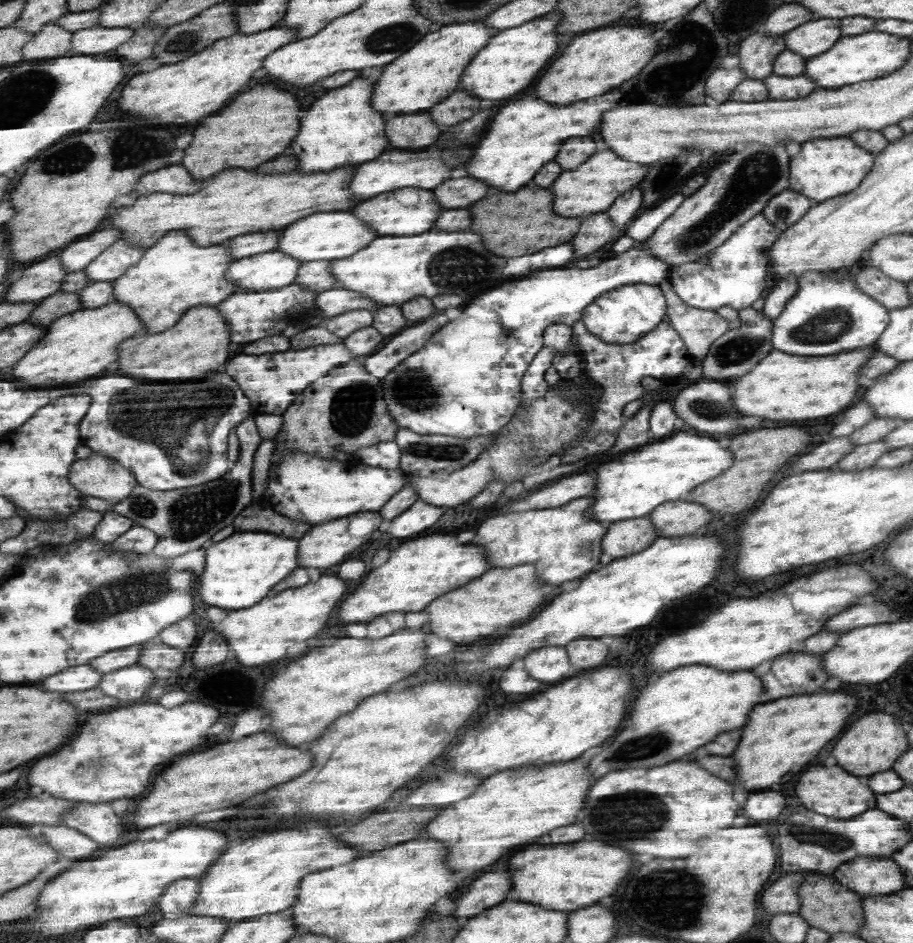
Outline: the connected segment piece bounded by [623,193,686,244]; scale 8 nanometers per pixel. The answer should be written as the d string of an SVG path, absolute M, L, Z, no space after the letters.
M673 194L670 198L645 210L624 230L624 234L633 238L638 244L655 234L656 228L668 220L686 197L683 194Z

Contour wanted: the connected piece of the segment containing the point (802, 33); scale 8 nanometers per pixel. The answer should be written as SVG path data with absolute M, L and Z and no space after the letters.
M814 20L814 22L806 22L802 24L802 28L794 28L794 32L784 34L786 40L786 48L810 58L810 56L818 56L826 50L830 50L834 46L834 42L840 38L840 20Z

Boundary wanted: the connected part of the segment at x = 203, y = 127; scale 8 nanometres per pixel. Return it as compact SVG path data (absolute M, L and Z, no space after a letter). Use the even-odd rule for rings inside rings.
M258 84L252 90L238 96L238 100L232 100L222 112L208 116L200 122L198 132L194 132L194 144L190 144L190 156L186 156L186 160L182 160L182 164L186 164L186 168L190 168L190 172L194 172L194 180L206 180L226 168L256 168L262 162L274 160L276 156L286 152L292 138L298 134L298 128L300 128L298 110L300 110L300 104L292 94L280 90L272 84Z

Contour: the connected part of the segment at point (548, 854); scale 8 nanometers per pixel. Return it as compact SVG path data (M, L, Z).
M600 840L540 846L534 844L522 852L514 852L508 858L506 870L514 872L514 894L516 900L538 904L542 908L554 908L560 912L570 912L576 908L590 906L602 896L610 896L620 880L630 870L630 854L624 848L610 846Z

